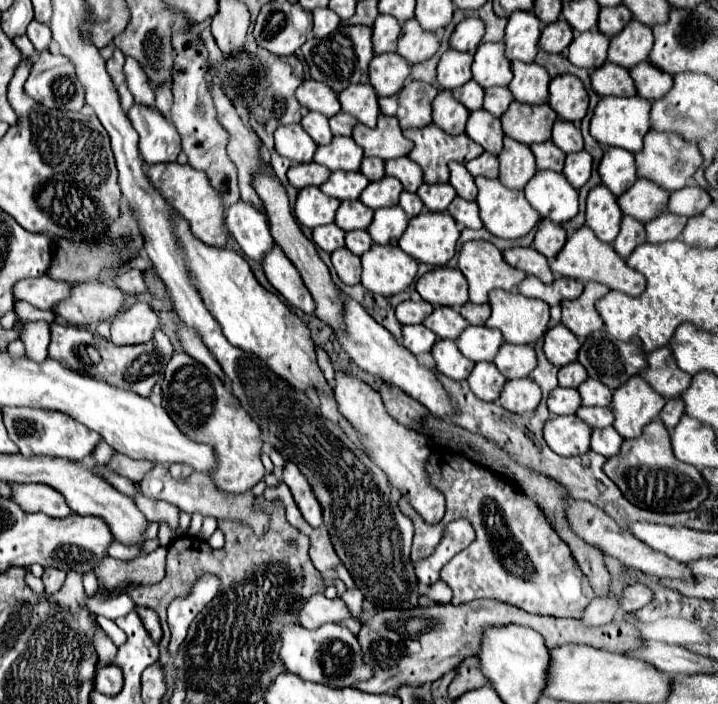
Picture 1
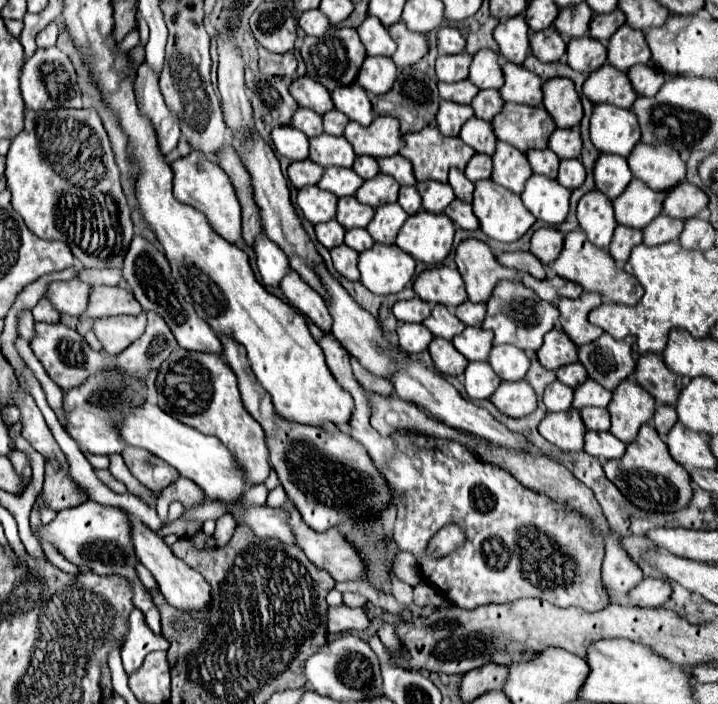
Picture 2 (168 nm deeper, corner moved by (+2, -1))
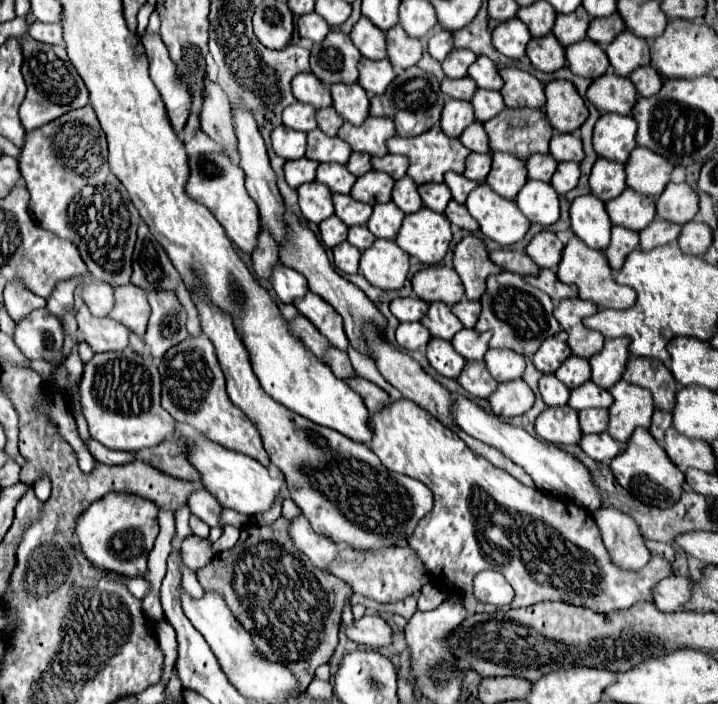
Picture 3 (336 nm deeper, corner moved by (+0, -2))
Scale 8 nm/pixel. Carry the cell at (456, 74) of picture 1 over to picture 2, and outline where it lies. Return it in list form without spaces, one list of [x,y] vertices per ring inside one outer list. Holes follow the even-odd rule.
[[[466,52],[454,56],[438,56],[436,60],[436,74],[440,82],[460,82],[468,78],[472,56]]]

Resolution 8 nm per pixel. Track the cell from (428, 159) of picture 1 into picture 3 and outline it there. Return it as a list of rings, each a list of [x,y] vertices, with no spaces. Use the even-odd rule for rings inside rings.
[[[434,125],[428,133],[422,133],[420,137],[392,137],[392,139],[388,139],[388,151],[404,155],[404,157],[410,159],[408,177],[412,177],[418,185],[422,185],[422,183],[442,183],[446,171],[464,173],[464,161],[470,155],[470,149],[466,149],[460,143],[460,139],[444,135],[438,125]]]

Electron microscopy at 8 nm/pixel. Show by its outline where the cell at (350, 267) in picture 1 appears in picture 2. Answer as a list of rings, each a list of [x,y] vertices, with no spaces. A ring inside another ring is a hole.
[[[346,244],[342,246],[336,246],[330,250],[332,254],[332,262],[334,262],[334,268],[348,280],[360,280],[360,272],[356,268],[358,264],[358,252],[354,252],[352,248],[346,248]]]

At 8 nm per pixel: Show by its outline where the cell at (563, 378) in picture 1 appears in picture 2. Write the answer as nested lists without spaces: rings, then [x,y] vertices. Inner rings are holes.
[[[574,362],[574,364],[566,364],[566,366],[558,368],[558,370],[556,370],[556,378],[558,378],[562,384],[566,384],[566,386],[576,388],[576,386],[582,384],[588,376],[586,376],[586,368],[582,368],[580,362]]]

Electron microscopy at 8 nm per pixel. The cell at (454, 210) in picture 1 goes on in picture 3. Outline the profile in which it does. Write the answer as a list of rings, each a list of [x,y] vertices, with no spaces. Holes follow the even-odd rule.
[[[454,199],[448,203],[448,207],[446,207],[444,215],[450,219],[450,223],[458,225],[460,229],[466,229],[466,231],[476,231],[476,229],[478,229],[476,219],[468,213],[468,209],[466,209],[464,205],[456,203]]]

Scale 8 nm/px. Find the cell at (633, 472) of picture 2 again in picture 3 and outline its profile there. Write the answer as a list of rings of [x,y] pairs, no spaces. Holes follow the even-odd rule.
[[[636,429],[636,433],[632,433],[632,437],[626,443],[626,449],[612,459],[610,469],[616,475],[616,481],[620,481],[620,485],[624,485],[624,489],[632,493],[632,497],[644,501],[644,505],[656,505],[658,509],[668,509],[668,505],[680,499],[684,473],[676,465],[672,465],[672,461],[668,461],[668,455],[648,433],[648,429]]]

